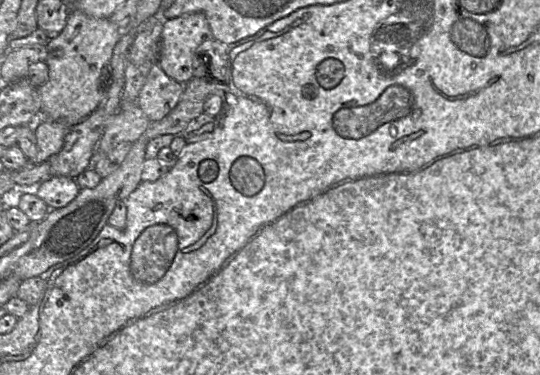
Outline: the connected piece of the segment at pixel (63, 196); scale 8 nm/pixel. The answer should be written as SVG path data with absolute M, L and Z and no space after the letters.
M51 176L34 188L34 194L42 199L49 209L59 209L74 200L79 190L74 179Z

